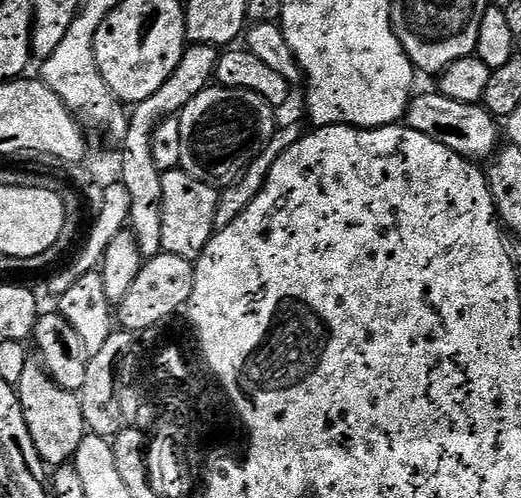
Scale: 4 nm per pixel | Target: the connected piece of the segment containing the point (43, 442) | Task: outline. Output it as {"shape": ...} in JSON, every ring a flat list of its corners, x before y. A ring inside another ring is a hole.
{"shape":[[35,359,28,360,17,388,25,411,25,423,29,423,29,435,33,435,33,447,37,447,44,465,58,467,68,464,74,458,77,447,81,447,84,437,88,436,79,394,59,386]]}

